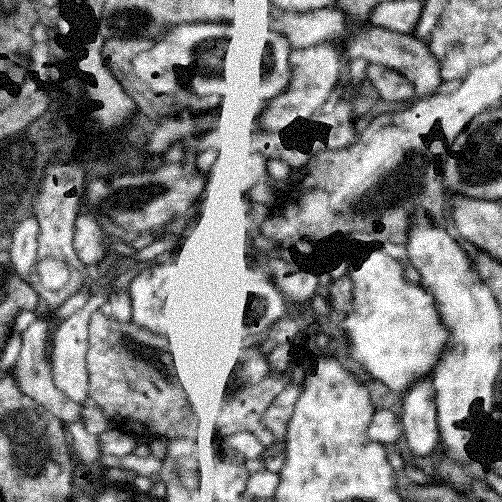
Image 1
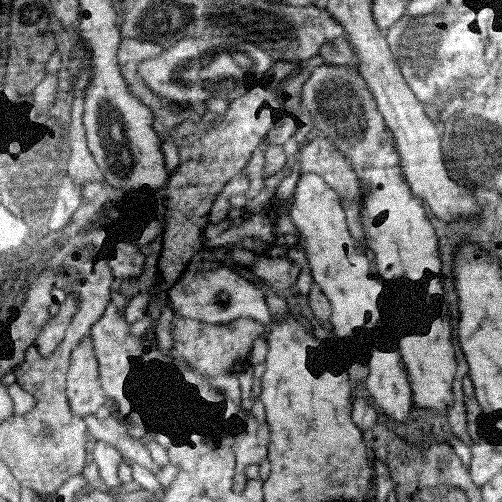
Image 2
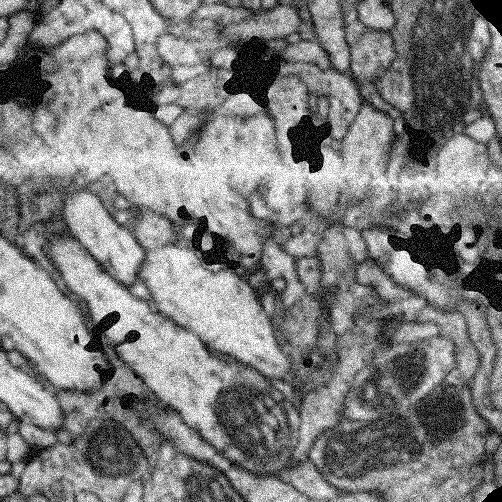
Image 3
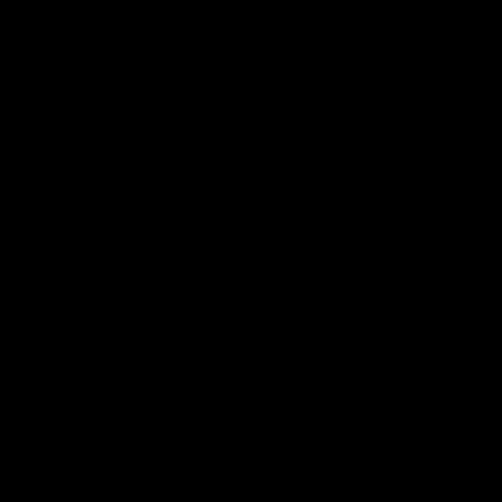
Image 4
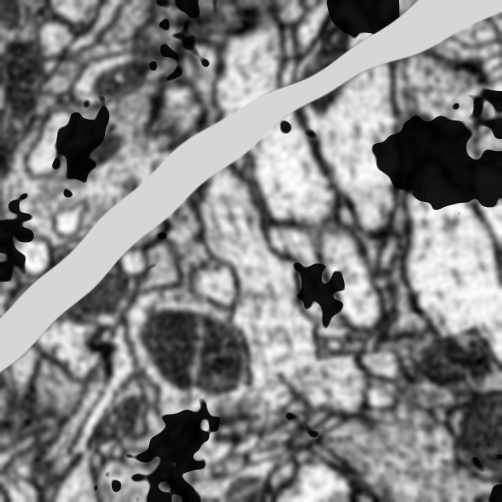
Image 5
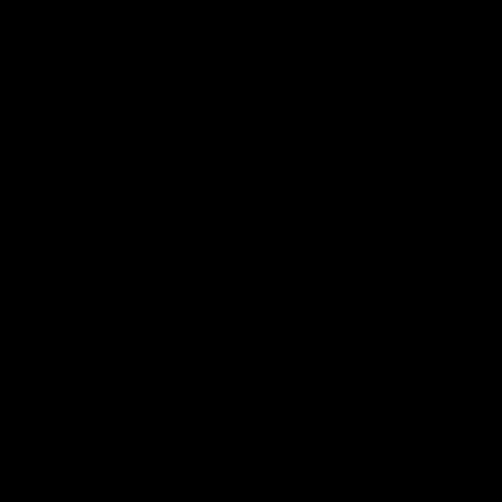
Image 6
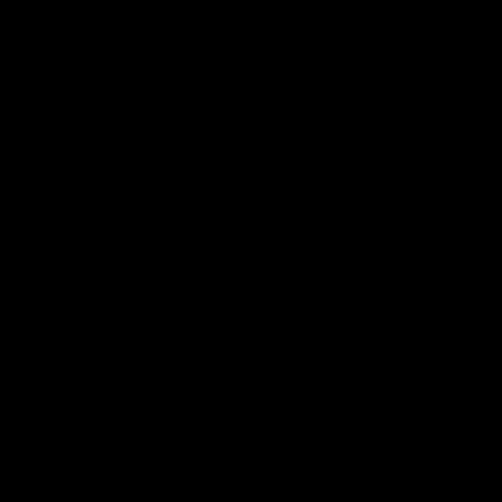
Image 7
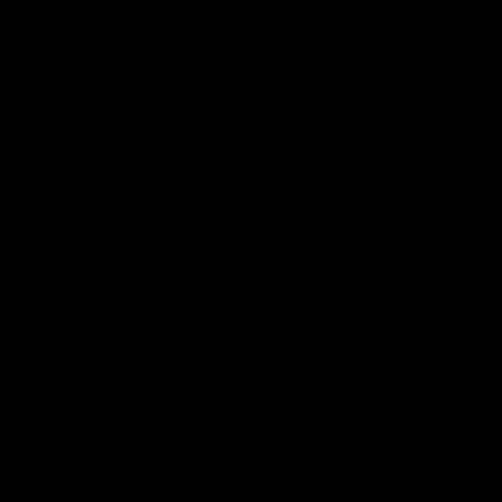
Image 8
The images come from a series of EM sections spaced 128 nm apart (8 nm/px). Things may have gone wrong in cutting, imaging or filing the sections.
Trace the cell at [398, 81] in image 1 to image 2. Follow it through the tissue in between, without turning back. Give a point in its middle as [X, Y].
[340, 52]

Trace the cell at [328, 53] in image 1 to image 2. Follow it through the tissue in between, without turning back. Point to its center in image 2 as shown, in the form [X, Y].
[192, 191]

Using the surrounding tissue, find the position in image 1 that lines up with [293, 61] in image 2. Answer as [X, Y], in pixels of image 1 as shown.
[308, 62]

